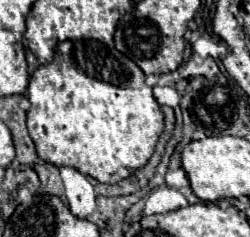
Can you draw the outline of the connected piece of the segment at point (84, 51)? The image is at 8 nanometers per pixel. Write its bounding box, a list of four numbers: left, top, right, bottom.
[28,40,164,184]

